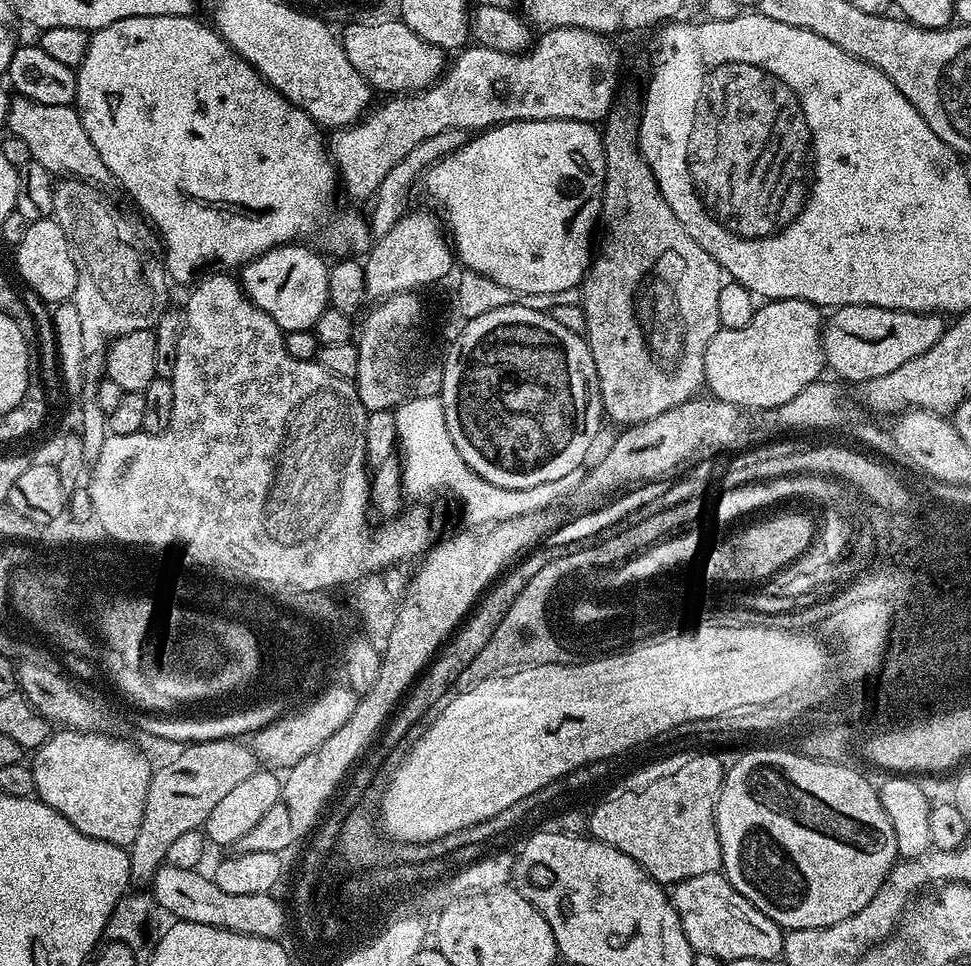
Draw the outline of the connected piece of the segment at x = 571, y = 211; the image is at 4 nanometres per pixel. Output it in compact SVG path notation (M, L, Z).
M511 120L509 124L497 124L496 127L473 135L459 149L442 157L436 164L427 169L422 186L434 203L440 204L444 212L448 212L446 228L454 245L455 255L464 263L469 272L490 278L508 290L522 294L554 294L558 290L570 290L583 281L588 265L594 255L594 229L600 219L602 206L602 190L604 189L604 141L601 133L596 132L591 123L583 120Z

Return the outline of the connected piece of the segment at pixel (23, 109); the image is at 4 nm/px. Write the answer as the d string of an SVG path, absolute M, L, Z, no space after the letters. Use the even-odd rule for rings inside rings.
M13 99L8 111L7 131L22 138L30 148L32 159L46 166L50 173L86 180L97 186L104 186L110 180L106 162L102 162L98 150L94 150L94 142L90 142L90 134L86 134L86 126L82 126L82 118L75 107L46 106L33 100Z

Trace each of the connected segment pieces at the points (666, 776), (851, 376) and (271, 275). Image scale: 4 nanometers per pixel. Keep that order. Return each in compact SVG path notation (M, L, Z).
M665 755L637 772L632 772L588 816L587 831L591 839L622 850L634 862L644 867L653 880L664 886L672 886L698 874L720 872L720 839L716 833L716 799L720 785L724 783L725 765L721 757L700 755L700 760L675 760Z
M845 304L835 309L831 315L822 328L827 367L833 368L844 380L860 380L859 382L882 378L882 374L890 374L890 370L898 370L898 366L905 365L912 358L918 358L920 354L926 354L942 338L946 329L945 317L940 314L899 312L893 308L875 308L869 304Z
M303 243L278 244L266 254L255 256L239 269L238 279L244 293L258 310L270 314L285 332L315 329L318 318L330 307L328 302L329 261L304 248Z

